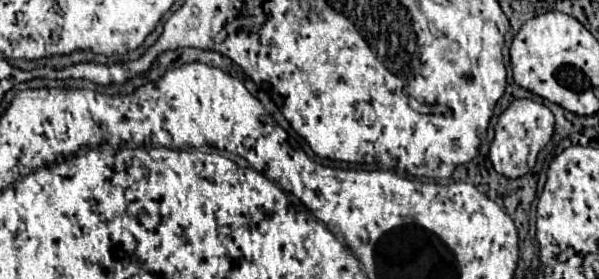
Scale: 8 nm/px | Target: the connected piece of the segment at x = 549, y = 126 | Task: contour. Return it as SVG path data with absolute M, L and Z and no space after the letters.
M514 100L498 118L496 136L490 146L490 162L494 170L506 178L520 178L528 174L538 158L538 152L550 142L554 134L554 114L540 102Z

